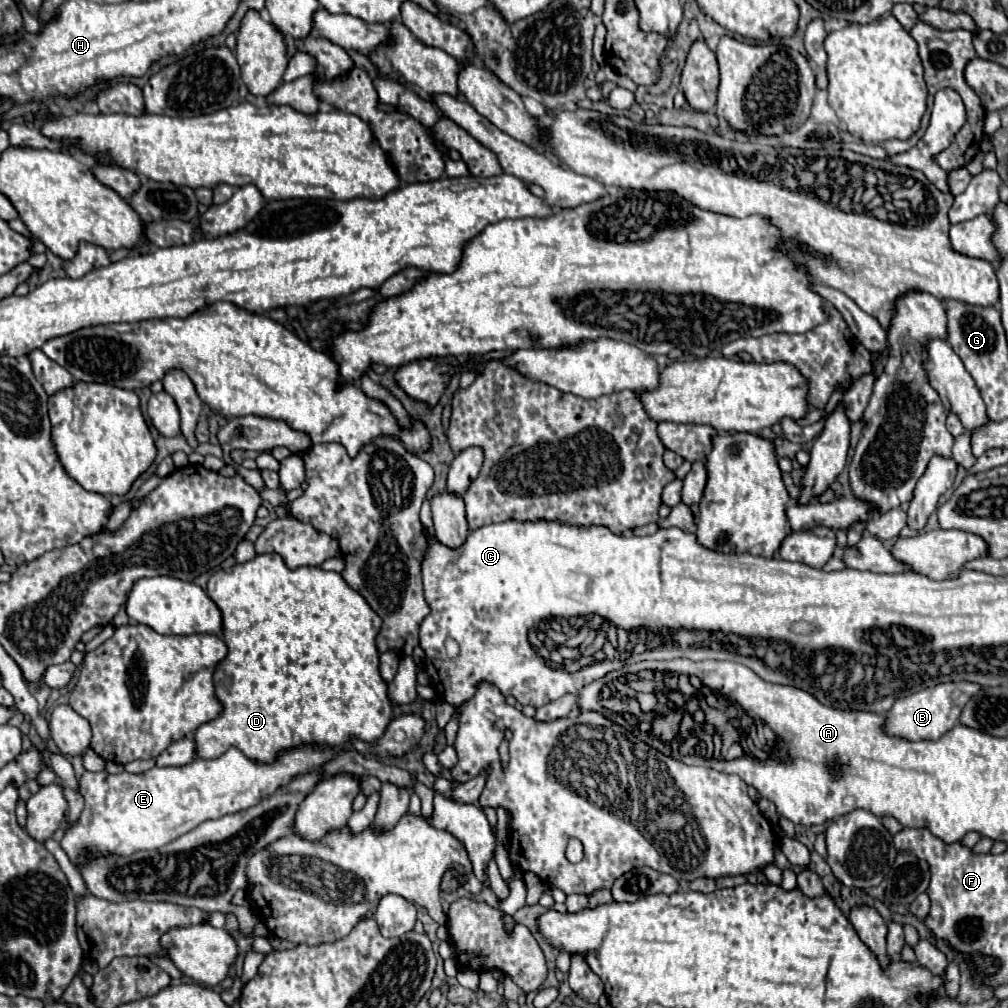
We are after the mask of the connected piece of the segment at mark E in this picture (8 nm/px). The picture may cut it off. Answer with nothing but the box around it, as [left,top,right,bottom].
[60,746,334,868]

